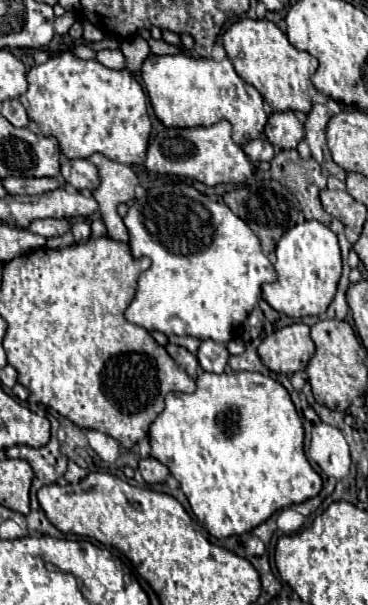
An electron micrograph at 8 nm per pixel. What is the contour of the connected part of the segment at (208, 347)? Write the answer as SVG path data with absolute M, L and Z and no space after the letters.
M205 339L205 341L199 345L197 359L199 359L199 363L201 363L201 367L203 367L205 371L223 373L225 365L227 365L227 359L229 359L229 351L225 349L223 343L215 343L215 341L211 341L211 339Z

